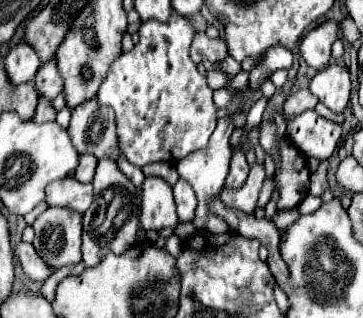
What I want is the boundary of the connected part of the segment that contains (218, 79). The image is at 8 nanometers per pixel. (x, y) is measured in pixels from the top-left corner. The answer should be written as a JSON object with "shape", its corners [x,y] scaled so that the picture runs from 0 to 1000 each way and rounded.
{"shape":[[[573,220],[573,226],[567,226],[567,252],[573,252],[579,277],[590,277],[590,283],[628,270],[628,258],[634,258],[636,248],[639,245],[623,239],[617,226],[590,226],[590,220]]]}

